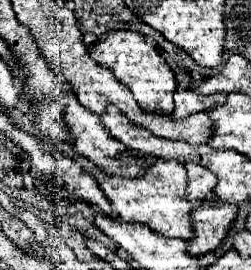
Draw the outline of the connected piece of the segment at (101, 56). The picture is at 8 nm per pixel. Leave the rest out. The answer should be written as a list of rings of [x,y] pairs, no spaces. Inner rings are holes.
[[[111,31],[107,37],[103,37],[101,41],[97,41],[91,49],[89,55],[103,67],[109,67],[113,71],[113,75],[117,77],[117,81],[121,81],[123,85],[127,85],[131,89],[131,93],[135,95],[135,101],[139,103],[139,107],[143,107],[145,111],[159,111],[169,115],[173,111],[173,93],[177,89],[177,81],[175,75],[171,71],[171,67],[167,65],[167,61],[163,59],[163,55],[139,33],[135,31]]]

